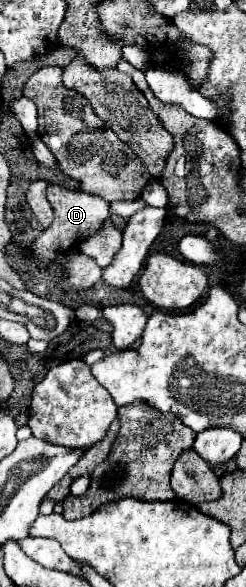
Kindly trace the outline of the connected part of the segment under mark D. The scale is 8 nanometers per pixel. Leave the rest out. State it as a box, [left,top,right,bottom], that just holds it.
[31,185,109,261]

